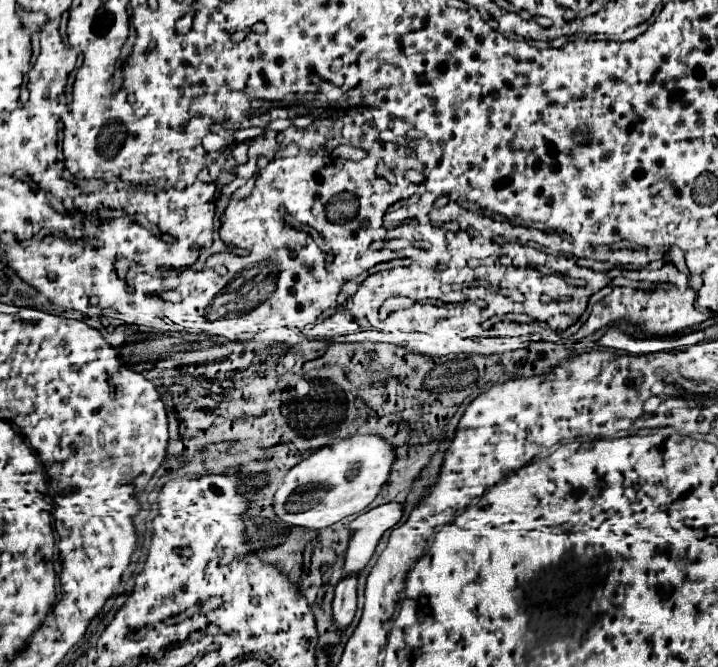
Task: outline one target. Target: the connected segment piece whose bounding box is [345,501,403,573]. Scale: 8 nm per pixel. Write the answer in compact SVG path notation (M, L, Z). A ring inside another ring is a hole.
M389 501L379 507L373 507L365 513L361 513L353 523L351 523L351 543L347 549L347 559L345 559L345 573L351 571L361 571L371 555L375 553L375 547L383 533L391 527L397 525L397 521L403 515L403 503L399 501Z

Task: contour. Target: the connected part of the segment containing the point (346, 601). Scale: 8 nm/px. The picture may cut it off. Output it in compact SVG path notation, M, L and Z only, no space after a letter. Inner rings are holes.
M359 573L347 575L335 589L333 599L333 619L339 625L339 629L345 629L357 611L357 577Z

